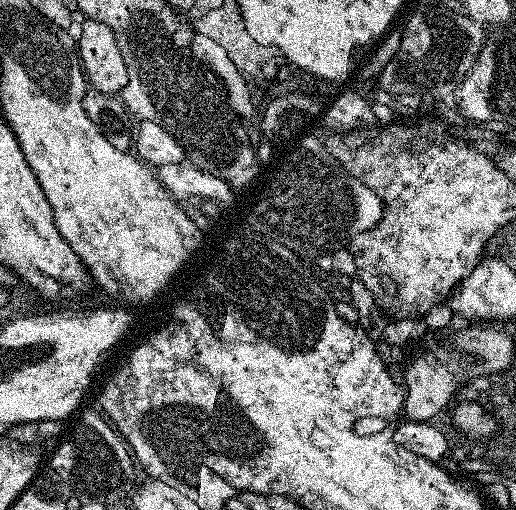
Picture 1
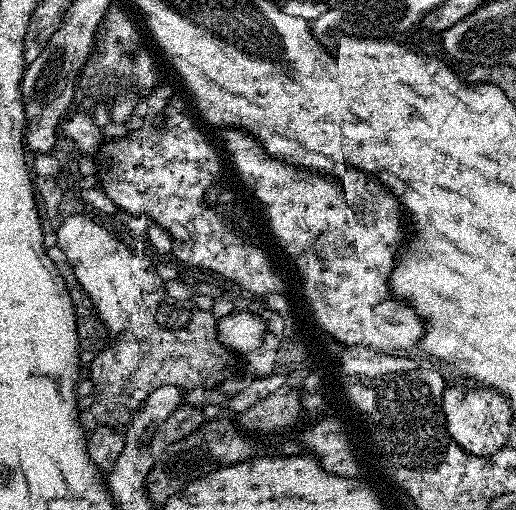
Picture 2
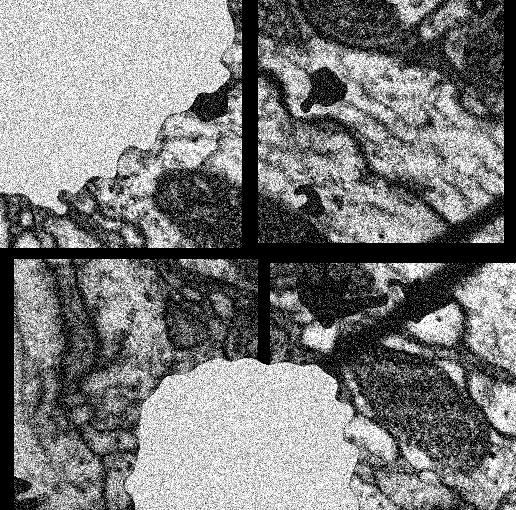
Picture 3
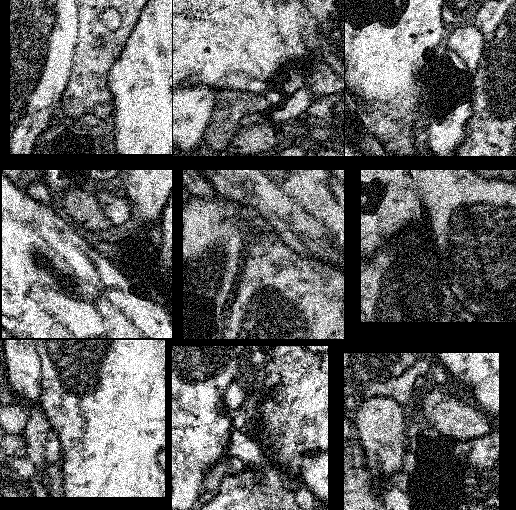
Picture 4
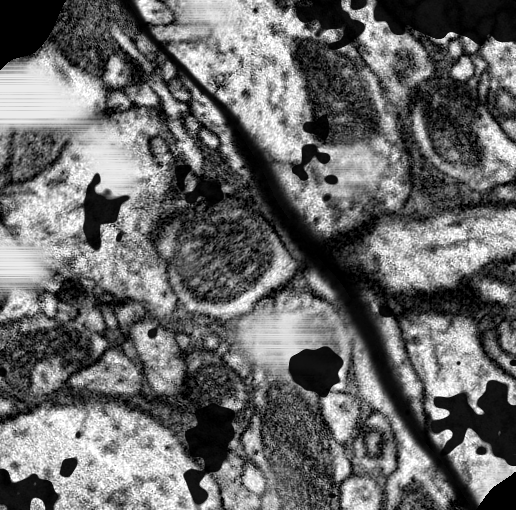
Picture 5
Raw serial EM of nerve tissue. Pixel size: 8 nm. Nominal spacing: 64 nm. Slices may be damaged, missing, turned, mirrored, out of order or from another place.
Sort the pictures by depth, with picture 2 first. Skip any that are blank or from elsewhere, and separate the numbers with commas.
2, 3, 5, 1, 4

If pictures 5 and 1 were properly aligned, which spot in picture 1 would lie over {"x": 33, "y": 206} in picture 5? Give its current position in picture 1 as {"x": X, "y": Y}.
{"x": 485, "y": 204}

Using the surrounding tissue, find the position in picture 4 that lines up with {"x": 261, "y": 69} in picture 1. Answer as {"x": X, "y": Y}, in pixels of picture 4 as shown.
{"x": 85, "y": 96}

